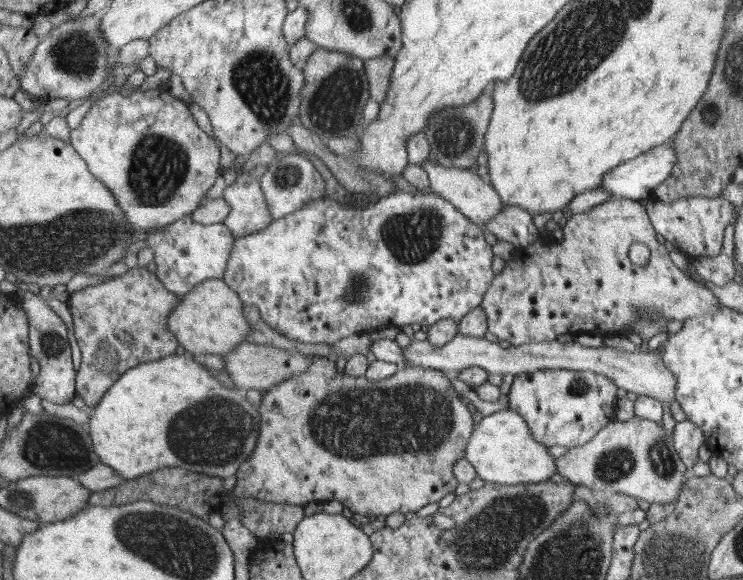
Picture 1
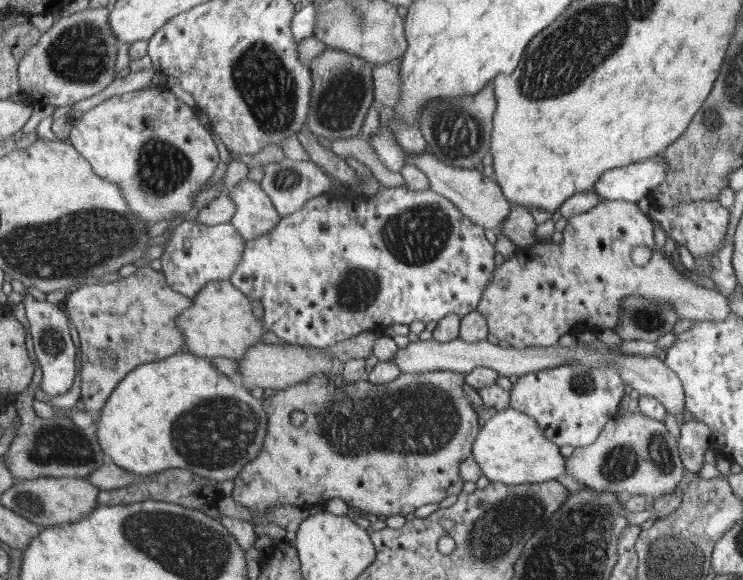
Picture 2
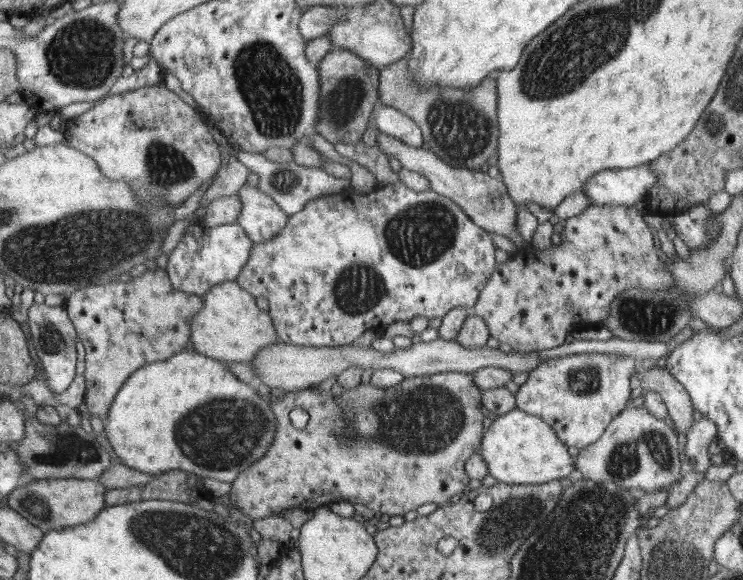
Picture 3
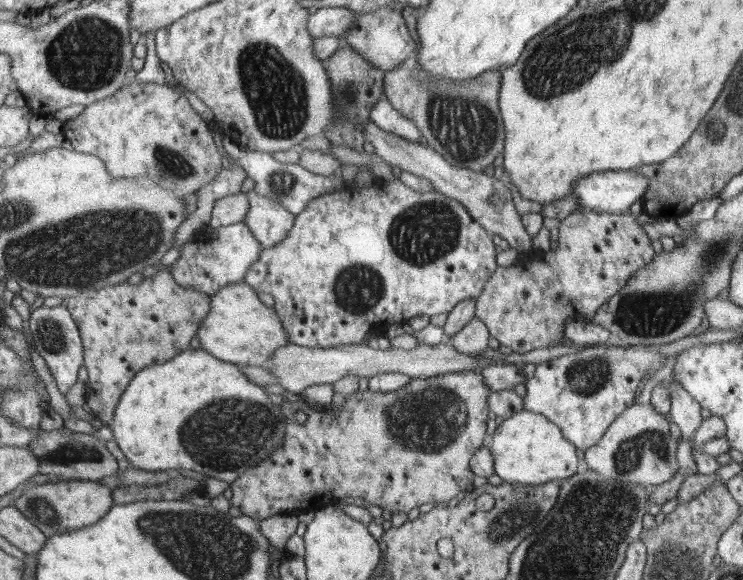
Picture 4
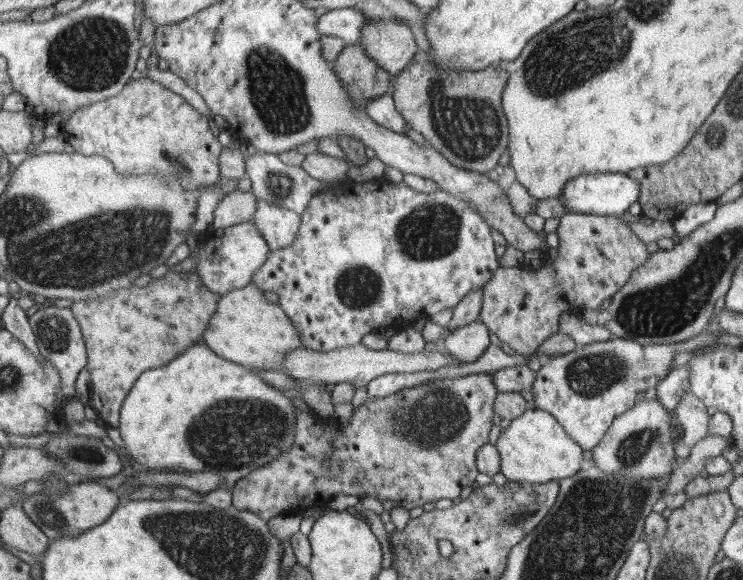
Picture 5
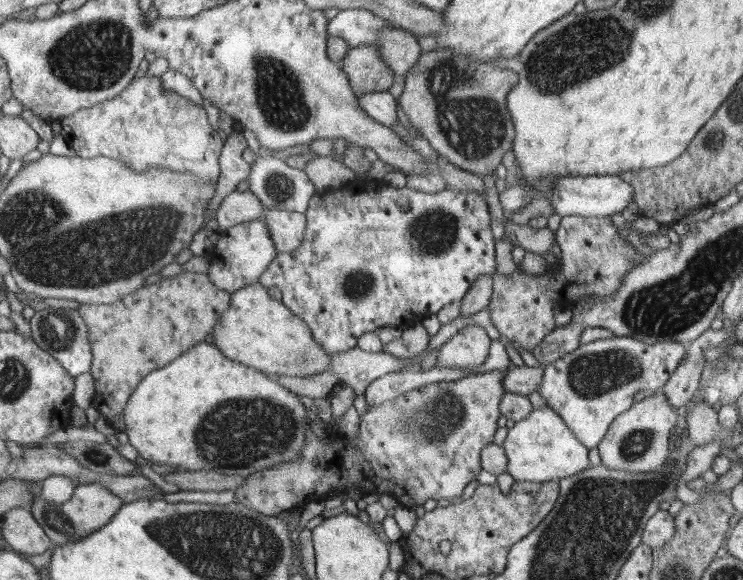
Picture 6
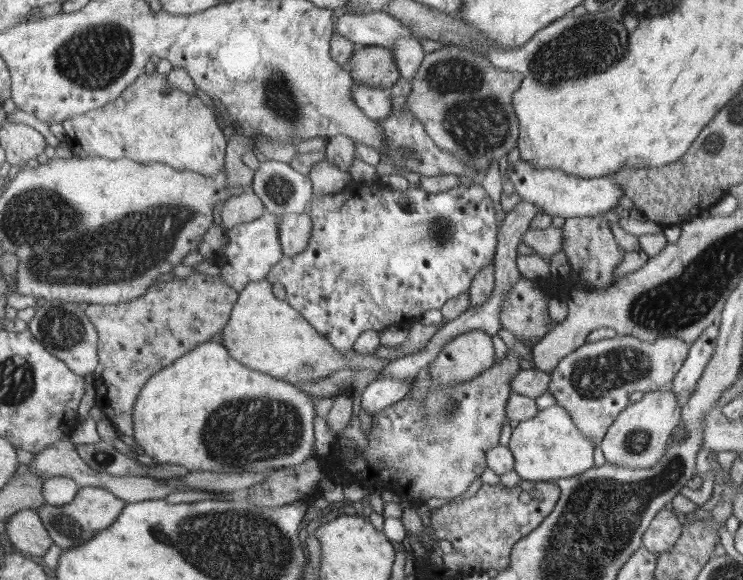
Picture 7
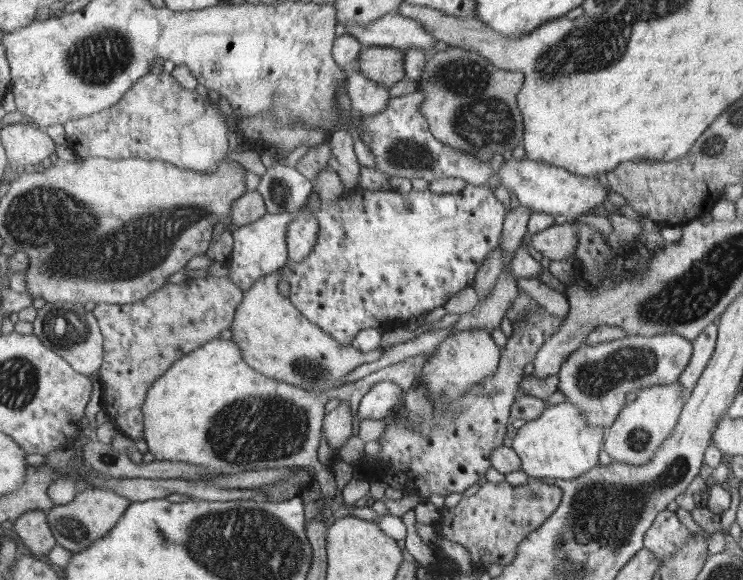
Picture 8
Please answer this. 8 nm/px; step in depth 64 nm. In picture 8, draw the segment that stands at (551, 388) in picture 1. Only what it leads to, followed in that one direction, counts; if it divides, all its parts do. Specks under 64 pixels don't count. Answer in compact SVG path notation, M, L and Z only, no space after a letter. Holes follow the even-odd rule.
M656 334L656 336L630 335L618 340L606 341L596 345L584 345L576 349L563 362L558 372L557 392L564 395L565 402L575 405L583 414L586 424L592 429L610 429L618 419L619 412L626 406L627 396L642 389L656 385L673 384L683 375L694 354L695 346L687 337L680 334Z

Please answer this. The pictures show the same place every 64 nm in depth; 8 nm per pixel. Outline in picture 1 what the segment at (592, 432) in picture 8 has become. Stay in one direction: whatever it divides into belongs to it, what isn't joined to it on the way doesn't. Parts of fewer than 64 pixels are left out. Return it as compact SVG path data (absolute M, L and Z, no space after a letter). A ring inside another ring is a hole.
M511 409L485 416L475 425L464 458L476 468L482 480L503 485L539 483L559 470L557 459L549 453L548 446L539 444L523 416Z

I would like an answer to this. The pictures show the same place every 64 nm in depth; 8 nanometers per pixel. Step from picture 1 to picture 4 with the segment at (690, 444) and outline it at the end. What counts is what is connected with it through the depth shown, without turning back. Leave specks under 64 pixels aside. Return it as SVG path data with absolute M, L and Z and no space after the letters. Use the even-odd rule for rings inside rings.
M711 416L707 420L703 420L700 427L693 433L690 444L698 473L710 475L720 468L716 457L700 451L700 446L704 446L704 444L715 437L723 437L725 435L725 427L719 417Z

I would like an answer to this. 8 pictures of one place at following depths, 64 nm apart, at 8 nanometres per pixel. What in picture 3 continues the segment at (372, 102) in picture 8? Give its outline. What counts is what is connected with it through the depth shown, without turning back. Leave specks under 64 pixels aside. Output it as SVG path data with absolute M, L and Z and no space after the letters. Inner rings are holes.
M378 103L370 119L379 132L394 136L398 140L402 140L404 144L412 145L414 148L424 146L421 128L398 109Z

